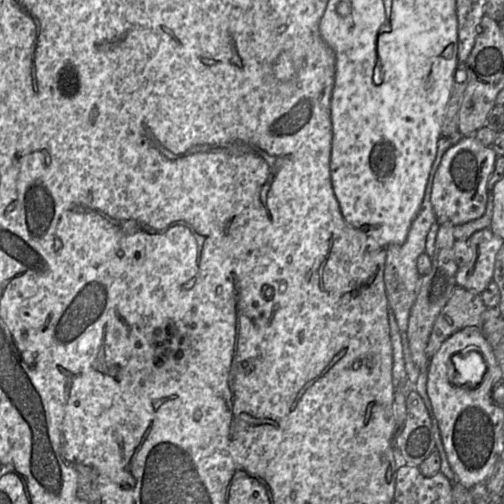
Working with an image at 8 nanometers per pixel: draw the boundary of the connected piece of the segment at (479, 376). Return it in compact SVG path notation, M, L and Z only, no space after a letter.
M462 351L452 356L455 376L451 382L458 386L475 387L482 382L487 366L477 351Z

